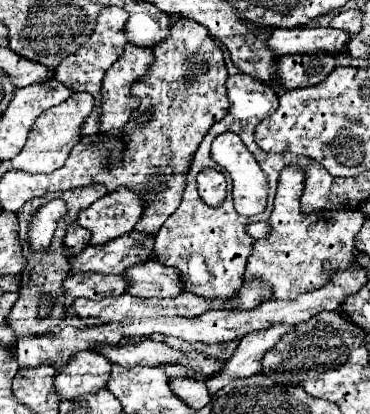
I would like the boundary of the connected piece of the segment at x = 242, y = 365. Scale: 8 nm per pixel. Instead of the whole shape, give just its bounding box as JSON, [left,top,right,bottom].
[204,325,292,395]

